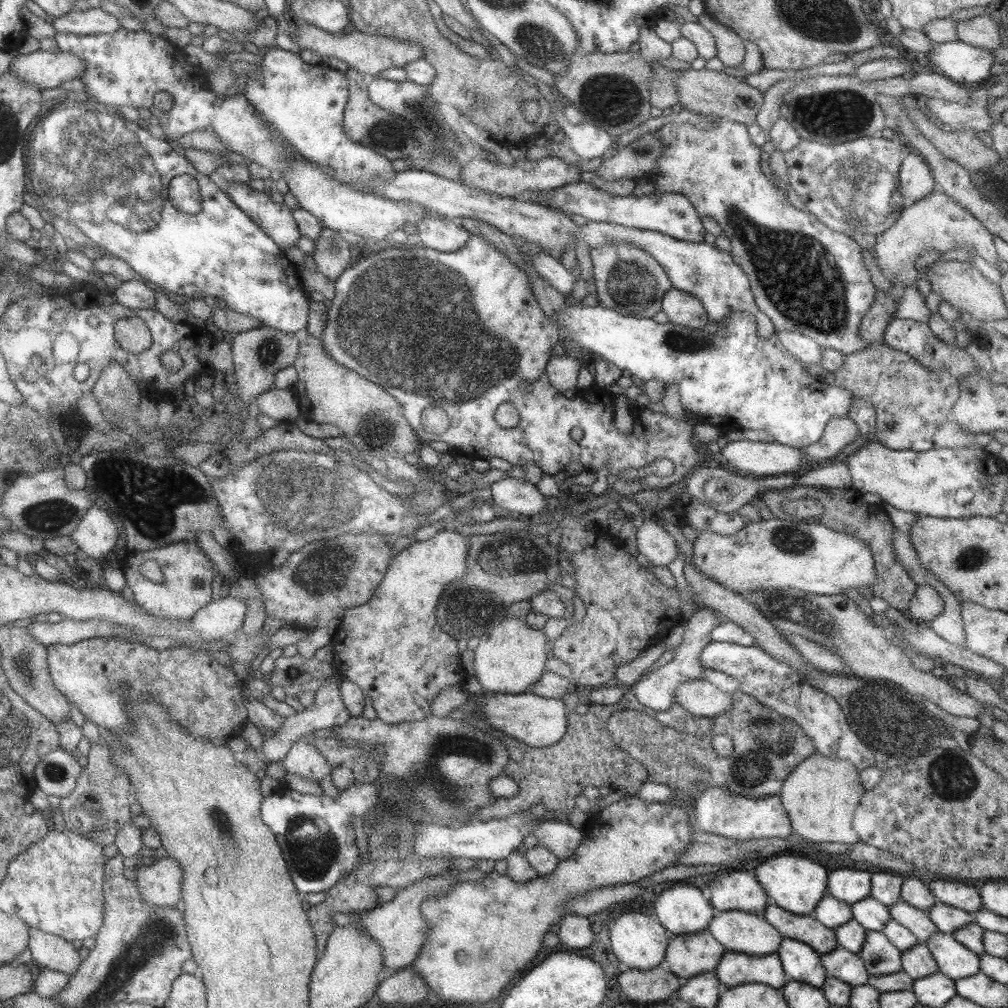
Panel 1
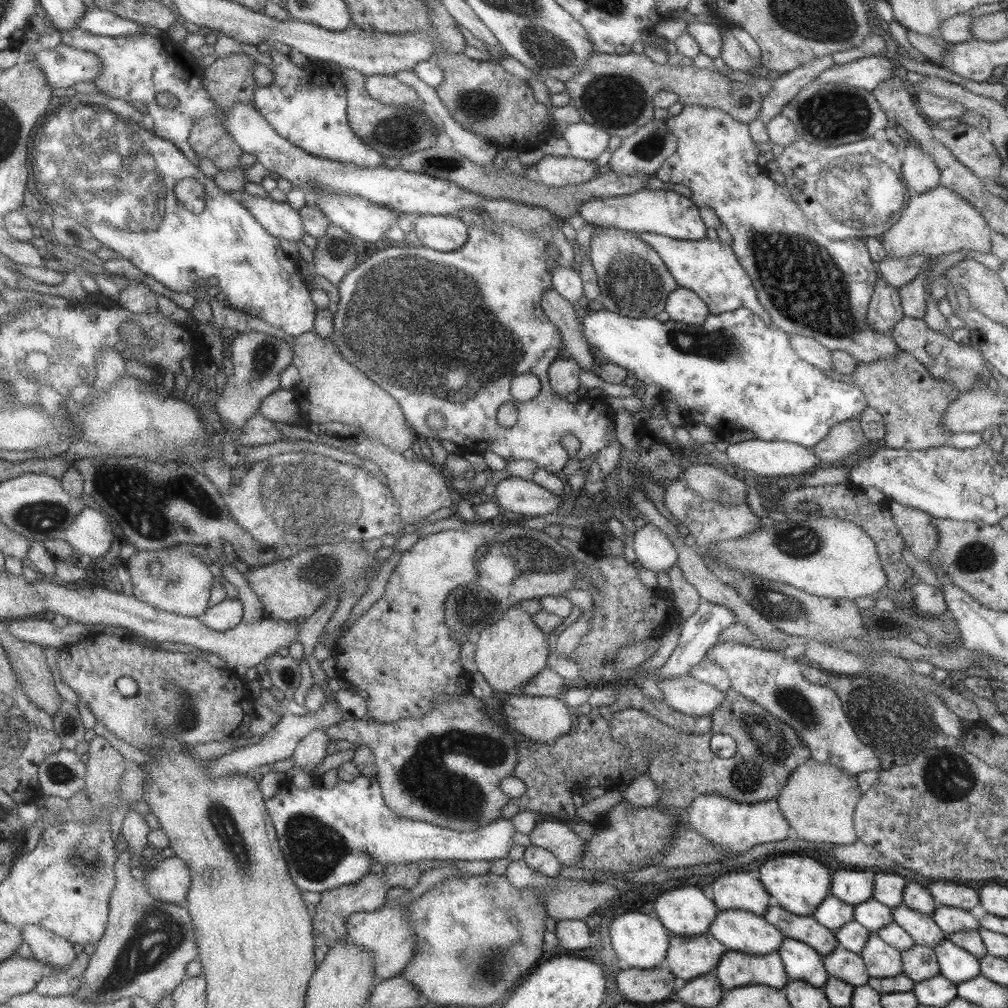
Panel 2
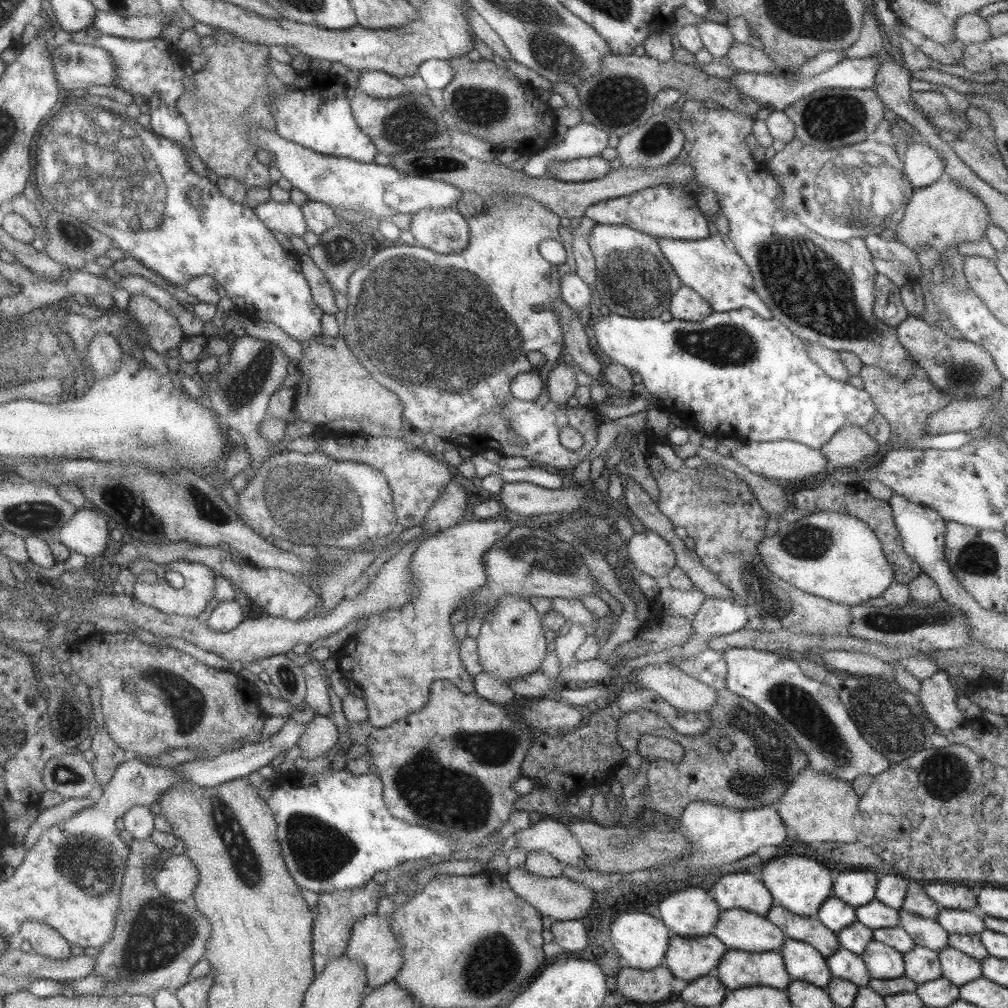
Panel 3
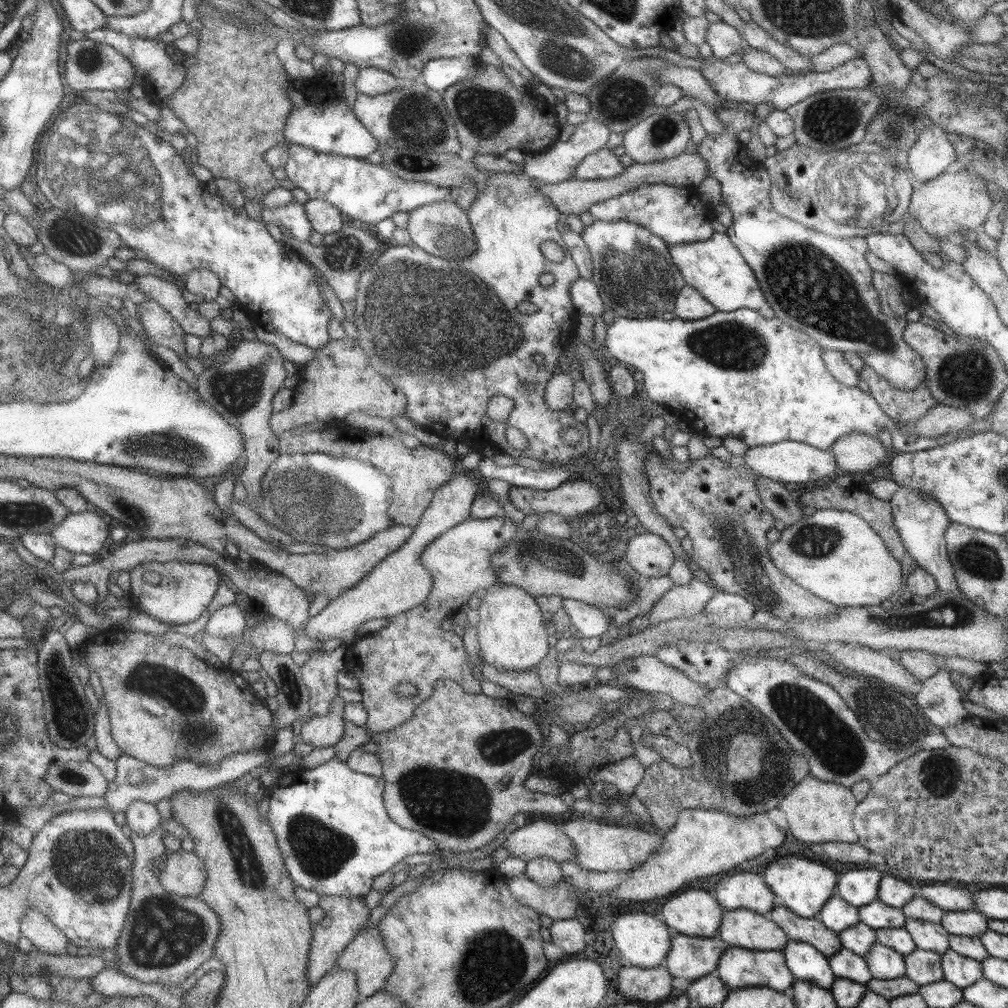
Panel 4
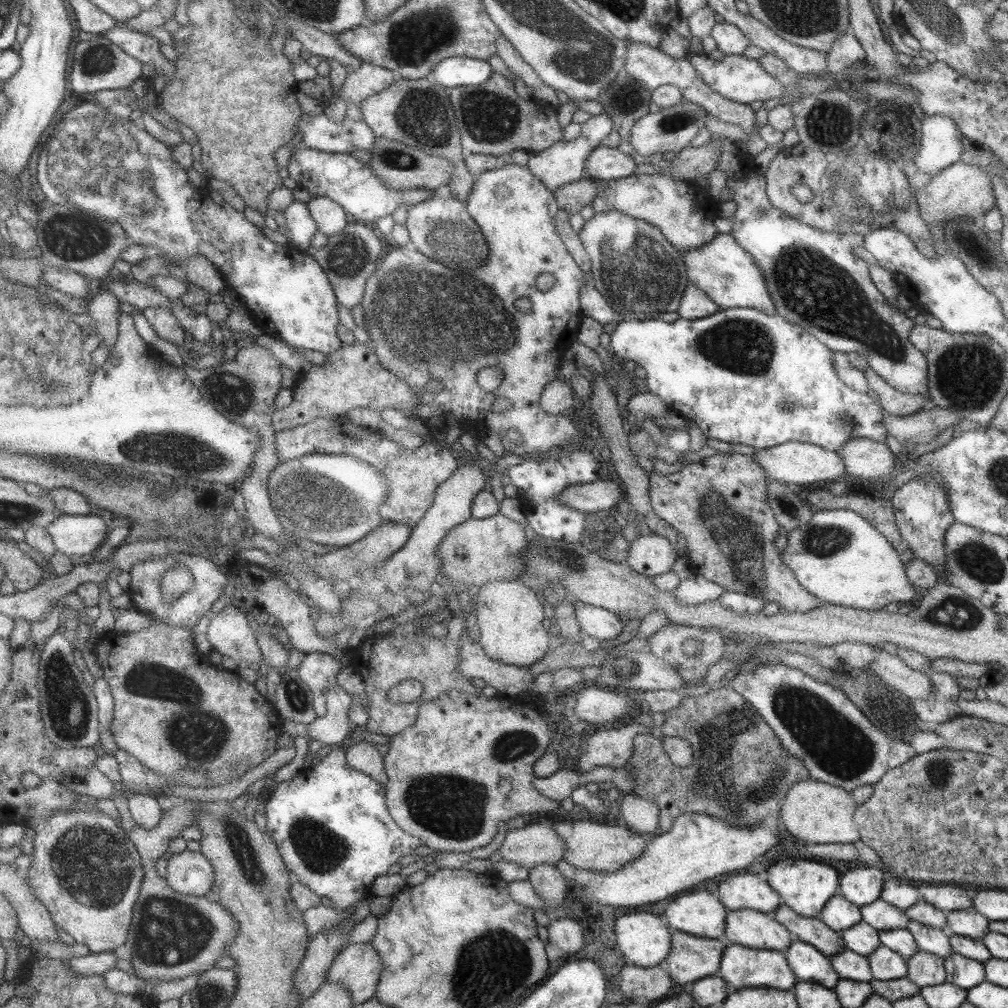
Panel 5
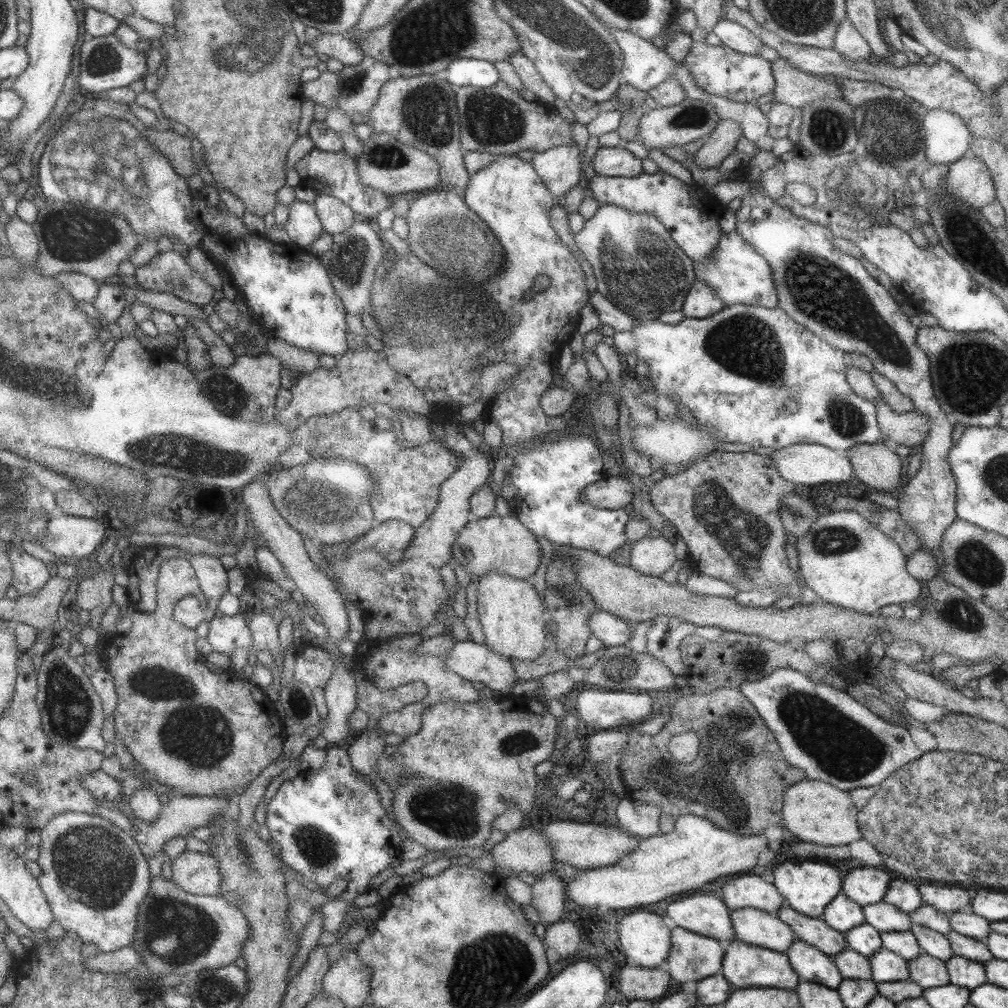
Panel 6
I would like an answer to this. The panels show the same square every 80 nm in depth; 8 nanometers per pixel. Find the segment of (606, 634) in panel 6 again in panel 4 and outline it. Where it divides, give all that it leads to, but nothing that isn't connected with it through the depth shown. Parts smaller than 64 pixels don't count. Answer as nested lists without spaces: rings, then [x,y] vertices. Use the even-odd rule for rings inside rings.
[[[563,599],[561,609],[567,613],[571,625],[581,634],[581,638],[600,637],[609,626],[610,617],[597,607],[572,599]]]

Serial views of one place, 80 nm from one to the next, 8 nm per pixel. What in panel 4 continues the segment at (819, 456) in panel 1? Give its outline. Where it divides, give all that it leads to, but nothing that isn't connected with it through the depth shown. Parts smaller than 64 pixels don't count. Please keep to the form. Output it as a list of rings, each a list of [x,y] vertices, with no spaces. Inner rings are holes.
[[[848,432],[836,438],[828,450],[840,474],[856,472],[867,477],[885,458],[885,447],[879,439],[858,432]]]

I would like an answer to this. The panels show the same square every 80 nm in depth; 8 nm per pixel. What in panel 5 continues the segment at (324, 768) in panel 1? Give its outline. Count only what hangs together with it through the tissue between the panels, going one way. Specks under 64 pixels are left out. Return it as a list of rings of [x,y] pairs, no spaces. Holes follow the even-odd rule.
[[[334,684],[325,695],[326,714],[305,726],[309,741],[317,740],[322,745],[339,746],[351,730],[347,718],[351,704],[349,695],[338,684]]]

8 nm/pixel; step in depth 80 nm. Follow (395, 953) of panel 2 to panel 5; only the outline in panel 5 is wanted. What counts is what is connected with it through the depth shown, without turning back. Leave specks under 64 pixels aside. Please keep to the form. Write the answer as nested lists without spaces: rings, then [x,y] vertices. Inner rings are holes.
[[[368,942],[345,944],[335,955],[327,981],[335,981],[350,992],[353,1004],[362,1004],[376,996],[382,960]]]

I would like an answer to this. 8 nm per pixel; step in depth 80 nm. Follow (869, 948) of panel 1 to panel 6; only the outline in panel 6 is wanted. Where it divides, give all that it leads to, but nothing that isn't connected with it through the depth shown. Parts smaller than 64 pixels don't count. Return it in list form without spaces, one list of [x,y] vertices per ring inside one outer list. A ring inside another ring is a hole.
[[[881,947],[868,957],[871,980],[875,982],[896,981],[908,978],[907,961],[894,952]]]

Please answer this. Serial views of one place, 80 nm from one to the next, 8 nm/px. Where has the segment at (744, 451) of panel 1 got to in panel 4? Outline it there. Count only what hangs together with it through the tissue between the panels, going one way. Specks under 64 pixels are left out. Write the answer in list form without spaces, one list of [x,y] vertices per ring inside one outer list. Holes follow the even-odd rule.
[[[781,441],[768,445],[748,447],[740,460],[756,476],[780,483],[807,482],[823,476],[840,474],[838,466],[829,450],[819,450],[803,442]]]

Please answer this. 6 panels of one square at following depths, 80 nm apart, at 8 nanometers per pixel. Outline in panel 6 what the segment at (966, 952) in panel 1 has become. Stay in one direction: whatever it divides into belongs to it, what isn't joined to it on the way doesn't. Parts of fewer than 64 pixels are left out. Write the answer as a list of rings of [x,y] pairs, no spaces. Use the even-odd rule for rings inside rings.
[[[951,953],[947,960],[944,960],[947,976],[949,982],[955,986],[960,986],[966,989],[972,989],[980,984],[986,982],[986,976],[984,973],[984,963],[980,963],[959,955]]]

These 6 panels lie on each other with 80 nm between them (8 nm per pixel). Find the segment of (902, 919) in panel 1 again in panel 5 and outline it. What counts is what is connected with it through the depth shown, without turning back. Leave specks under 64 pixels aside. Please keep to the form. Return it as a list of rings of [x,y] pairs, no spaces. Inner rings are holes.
[[[908,919],[906,929],[912,934],[918,950],[945,958],[951,951],[947,931]]]

